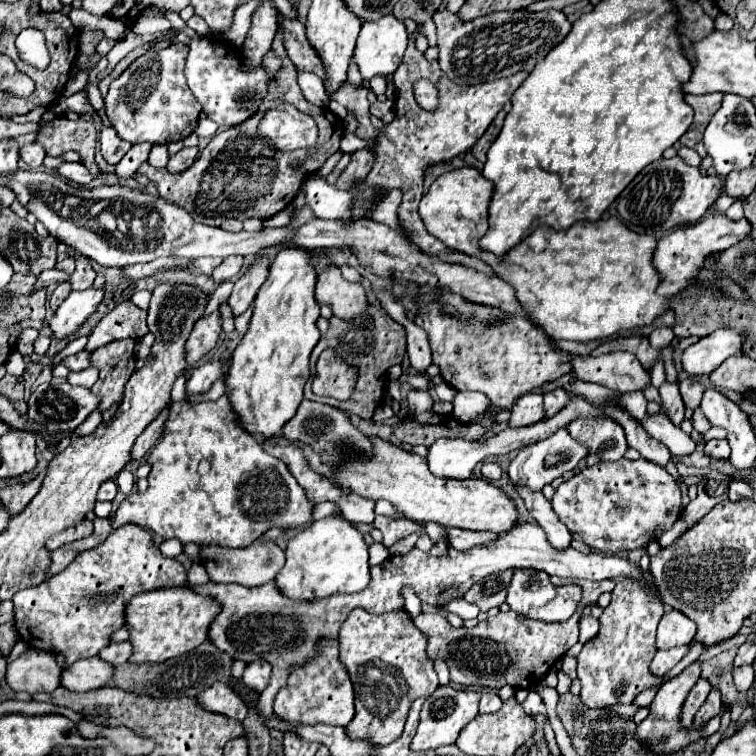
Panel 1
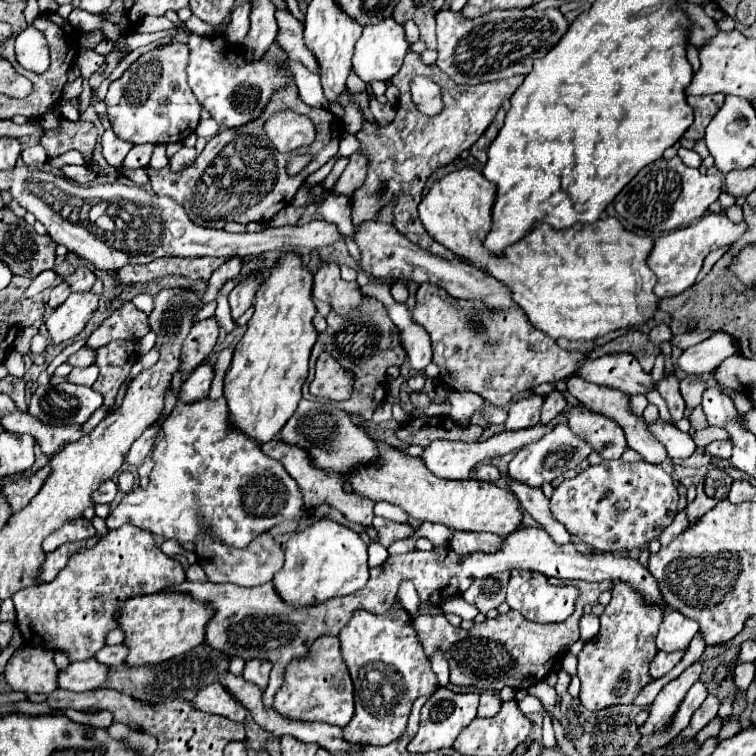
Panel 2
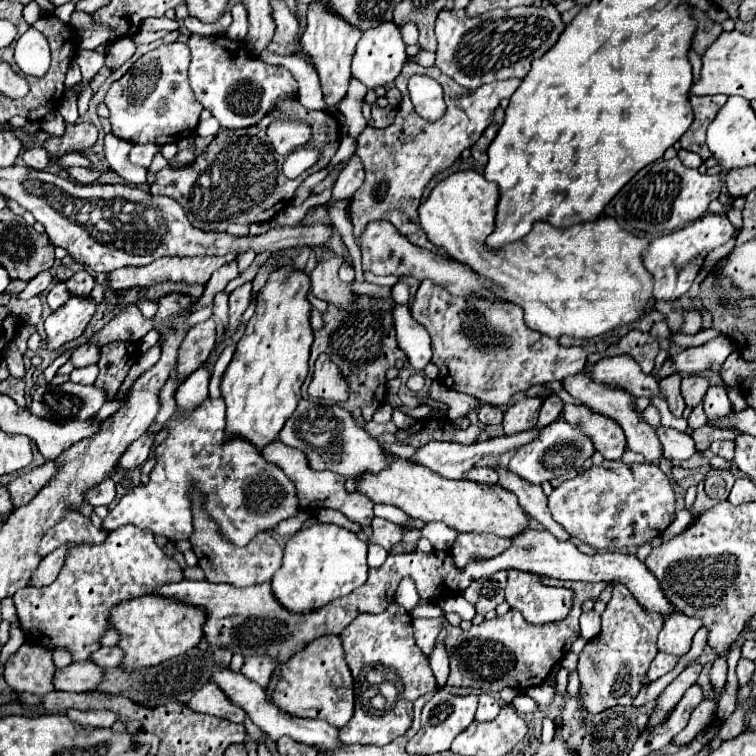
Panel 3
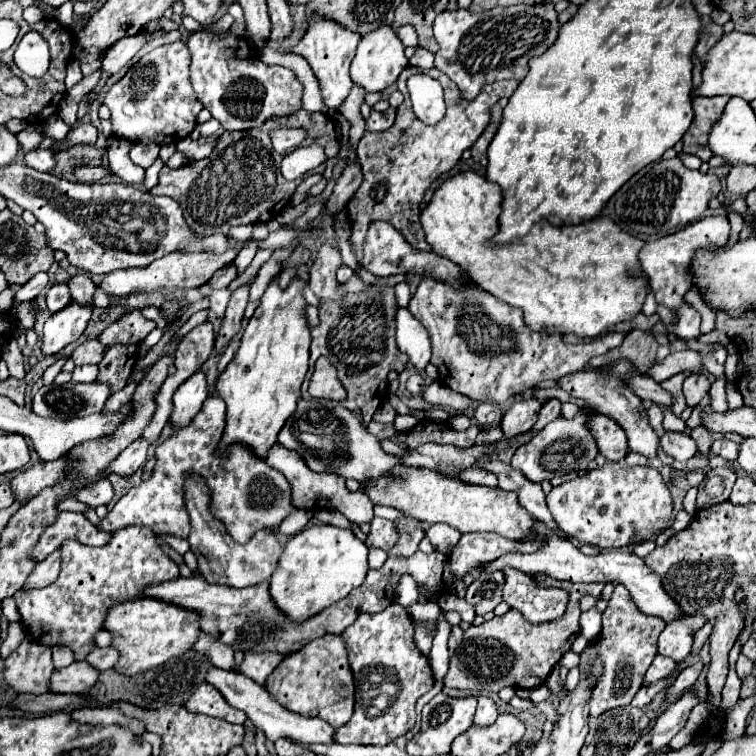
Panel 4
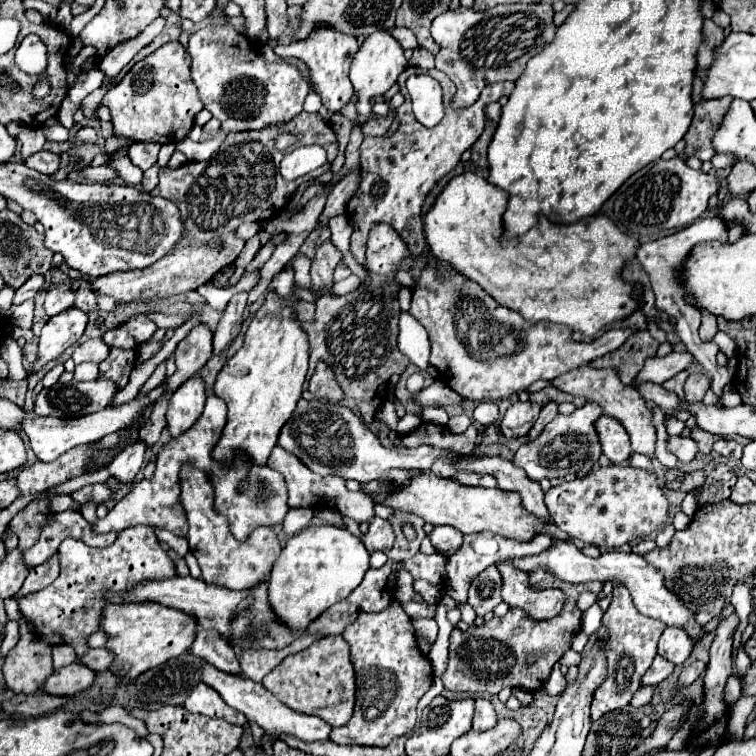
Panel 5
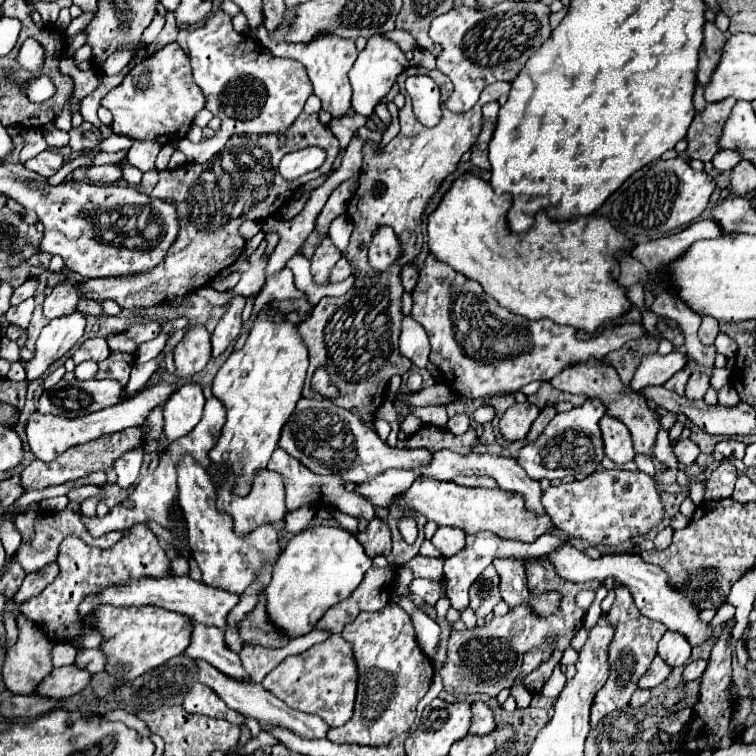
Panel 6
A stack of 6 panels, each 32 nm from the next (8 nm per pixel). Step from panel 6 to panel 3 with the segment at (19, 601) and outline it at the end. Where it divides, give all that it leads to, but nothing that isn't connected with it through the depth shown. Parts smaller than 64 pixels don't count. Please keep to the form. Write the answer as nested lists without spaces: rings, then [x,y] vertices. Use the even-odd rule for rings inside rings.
[[[60,546],[58,550],[54,550],[46,558],[42,558],[42,562],[38,564],[38,568],[34,570],[34,574],[30,578],[30,586],[40,588],[46,584],[52,584],[58,578],[58,572],[64,564],[64,552],[66,552],[66,546]]]

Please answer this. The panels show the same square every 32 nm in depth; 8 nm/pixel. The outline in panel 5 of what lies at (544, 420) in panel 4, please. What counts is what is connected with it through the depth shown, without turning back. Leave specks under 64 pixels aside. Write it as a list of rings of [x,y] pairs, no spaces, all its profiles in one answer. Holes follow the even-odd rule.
[[[550,402],[550,404],[546,404],[544,408],[542,408],[542,412],[540,412],[540,416],[538,416],[538,420],[534,422],[534,426],[532,426],[532,430],[530,430],[530,434],[528,434],[528,440],[534,440],[542,430],[544,430],[544,426],[554,418],[558,414],[558,404],[554,404],[554,402]]]

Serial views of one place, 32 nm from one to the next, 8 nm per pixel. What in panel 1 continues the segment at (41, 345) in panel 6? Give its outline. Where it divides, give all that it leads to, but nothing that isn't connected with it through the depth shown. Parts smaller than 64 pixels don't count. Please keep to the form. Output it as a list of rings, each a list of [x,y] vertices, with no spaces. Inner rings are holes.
[[[88,288],[84,292],[72,292],[48,320],[54,338],[64,340],[72,336],[86,322],[86,318],[96,310],[102,298],[104,298],[104,290]]]

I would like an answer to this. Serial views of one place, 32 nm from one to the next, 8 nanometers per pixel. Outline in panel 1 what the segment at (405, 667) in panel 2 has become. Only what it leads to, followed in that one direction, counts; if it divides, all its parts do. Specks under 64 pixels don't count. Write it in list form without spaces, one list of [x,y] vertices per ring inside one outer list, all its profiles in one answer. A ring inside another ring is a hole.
[[[352,610],[348,620],[340,628],[340,660],[346,666],[352,684],[354,684],[354,696],[356,696],[356,716],[346,726],[348,738],[358,738],[366,742],[374,742],[378,746],[386,746],[394,742],[406,722],[406,714],[412,706],[412,702],[420,696],[428,698],[438,688],[438,676],[432,668],[432,660],[426,656],[426,640],[420,634],[418,628],[414,628],[412,618],[406,610],[392,610],[382,616],[374,616],[366,610]]]

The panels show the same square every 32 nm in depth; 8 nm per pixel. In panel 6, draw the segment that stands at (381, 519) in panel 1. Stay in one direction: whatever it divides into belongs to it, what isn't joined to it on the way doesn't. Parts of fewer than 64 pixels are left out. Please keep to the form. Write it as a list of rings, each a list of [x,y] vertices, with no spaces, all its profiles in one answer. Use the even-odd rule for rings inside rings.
[[[374,518],[374,520],[368,524],[366,532],[358,532],[356,538],[358,538],[358,542],[364,546],[364,550],[366,550],[366,554],[368,554],[370,558],[374,558],[374,556],[378,556],[378,554],[380,554],[380,556],[388,556],[390,550],[392,550],[390,530],[388,530],[386,522],[380,520],[380,518]]]

